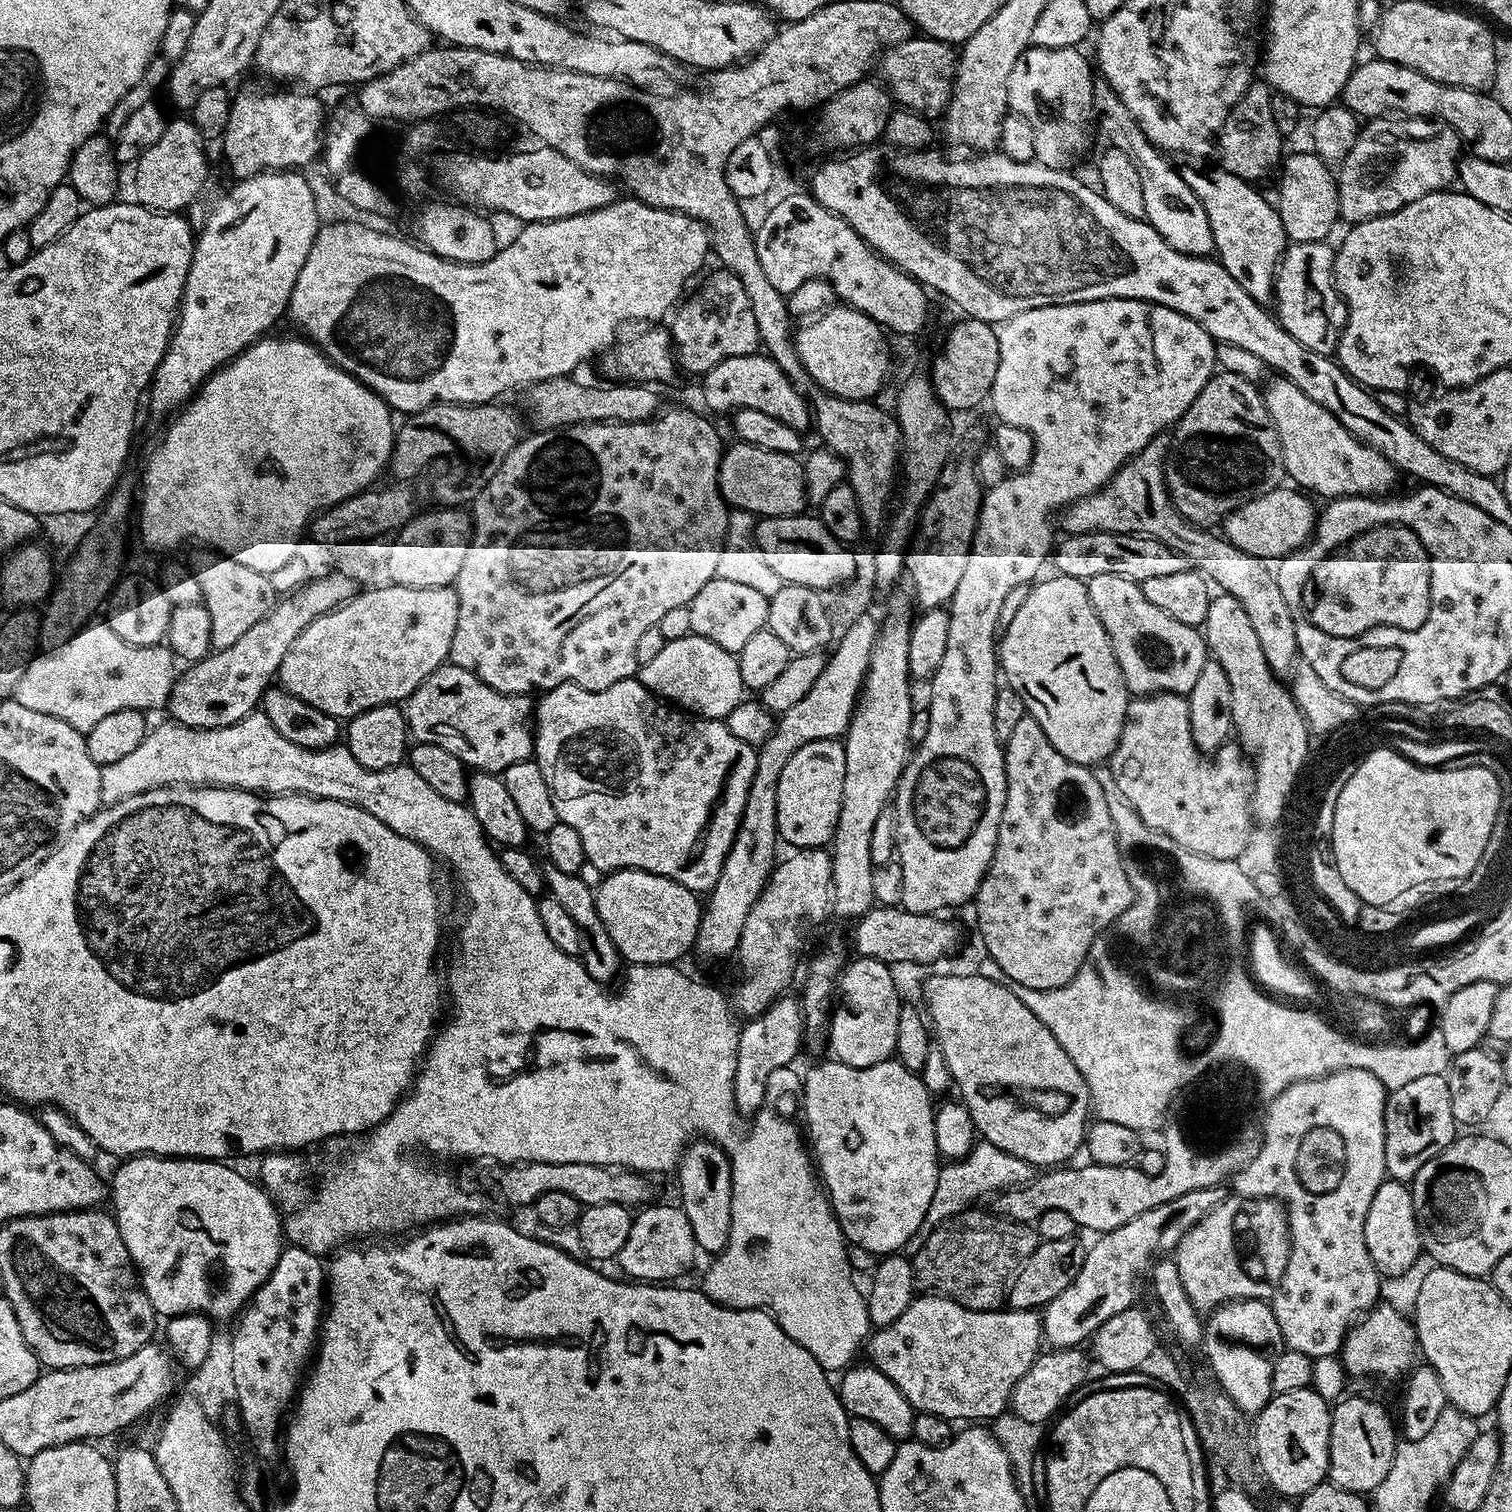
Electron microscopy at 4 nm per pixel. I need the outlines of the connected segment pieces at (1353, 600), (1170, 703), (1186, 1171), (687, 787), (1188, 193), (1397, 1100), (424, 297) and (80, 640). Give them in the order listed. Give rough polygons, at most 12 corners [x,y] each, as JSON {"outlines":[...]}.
{"outlines":[[[1384,525],[1318,561],[1332,637],[1429,617],[1428,551]],[[1187,695],[1129,699],[1110,757],[1121,798],[1178,846],[1236,860],[1254,765],[1211,758]],[[1162,1132],[1162,1174],[1085,1162],[1001,1192],[1031,1225],[1062,1210],[1092,1234],[1190,1190],[1223,1185],[1254,1148],[1200,1160]],[[639,678],[534,704],[600,874],[711,892],[757,749]],[[1095,81],[1098,128],[1130,154],[1148,223],[1182,254],[1211,257],[1194,190],[1142,134],[1110,82]],[[1447,1075],[1388,1092],[1386,1170],[1410,1182],[1458,1136]],[[635,198],[456,264],[325,223],[287,319],[398,414],[571,377],[710,256]],[[89,622],[14,699],[87,730],[167,705],[177,657]]]}

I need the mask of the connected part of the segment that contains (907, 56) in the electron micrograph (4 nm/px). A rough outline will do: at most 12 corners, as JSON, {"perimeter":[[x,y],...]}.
{"perimeter":[[916,34],[878,68],[901,109],[936,118],[952,100],[957,49]]}

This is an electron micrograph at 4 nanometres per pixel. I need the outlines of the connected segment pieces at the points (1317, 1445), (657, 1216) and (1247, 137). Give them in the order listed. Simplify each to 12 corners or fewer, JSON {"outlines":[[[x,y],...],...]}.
{"outlines":[[[1312,1386],[1277,1392],[1255,1420],[1274,1491],[1325,1483],[1332,1408]],[[675,1203],[633,1215],[615,1263],[636,1282],[676,1282],[698,1257]],[[1263,79],[1232,107],[1219,163],[1257,182],[1281,163],[1274,93]]]}

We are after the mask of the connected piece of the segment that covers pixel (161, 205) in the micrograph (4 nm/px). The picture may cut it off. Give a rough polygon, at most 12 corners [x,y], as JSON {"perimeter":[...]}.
{"perimeter":[[173,119],[135,161],[135,203],[195,205],[208,176],[206,141]]}

